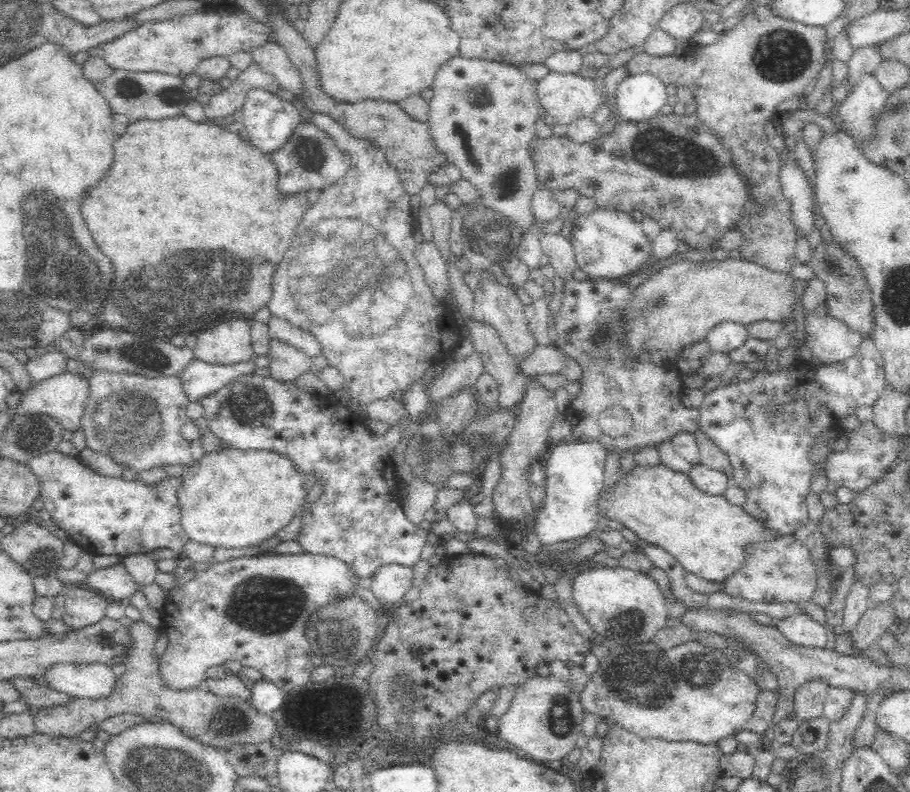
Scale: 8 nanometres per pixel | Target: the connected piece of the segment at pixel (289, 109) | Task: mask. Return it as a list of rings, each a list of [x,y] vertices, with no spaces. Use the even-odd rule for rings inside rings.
[[[254,89],[248,92],[243,104],[243,123],[250,136],[250,142],[262,153],[270,154],[284,147],[296,126],[305,118],[298,112],[296,106],[288,100],[282,100],[277,94],[264,89]]]

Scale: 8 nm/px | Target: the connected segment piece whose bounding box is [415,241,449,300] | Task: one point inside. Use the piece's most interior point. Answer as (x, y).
(428, 257)

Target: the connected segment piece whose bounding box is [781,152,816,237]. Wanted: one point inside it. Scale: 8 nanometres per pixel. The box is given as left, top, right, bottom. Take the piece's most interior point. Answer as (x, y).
(796, 185)

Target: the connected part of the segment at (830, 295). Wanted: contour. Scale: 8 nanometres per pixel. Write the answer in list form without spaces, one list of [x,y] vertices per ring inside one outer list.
[[[821,242],[810,254],[808,267],[814,270],[815,277],[824,282],[826,301],[832,316],[846,324],[854,332],[860,333],[863,338],[871,338],[875,323],[875,312],[872,300],[871,286],[867,283],[864,269],[858,265],[858,259],[850,255],[839,242],[824,244]]]

